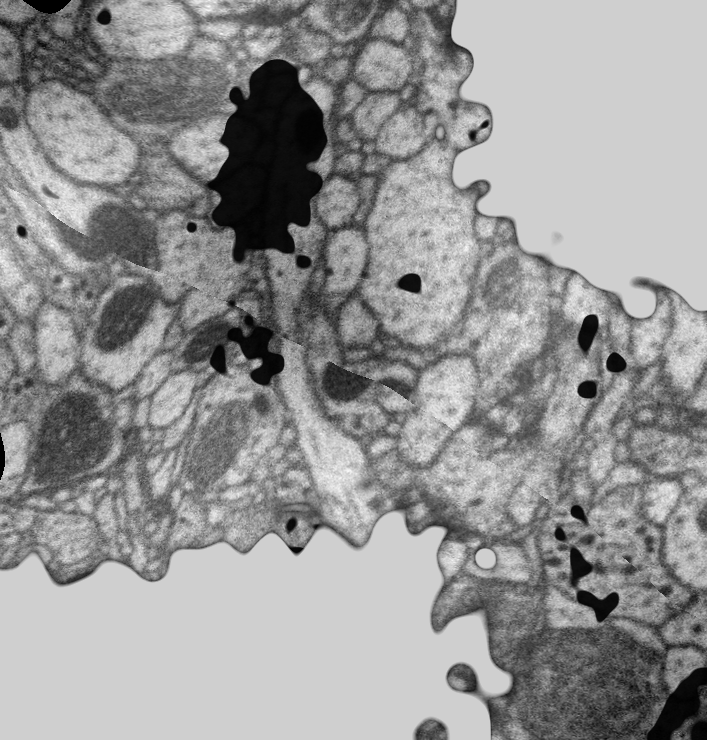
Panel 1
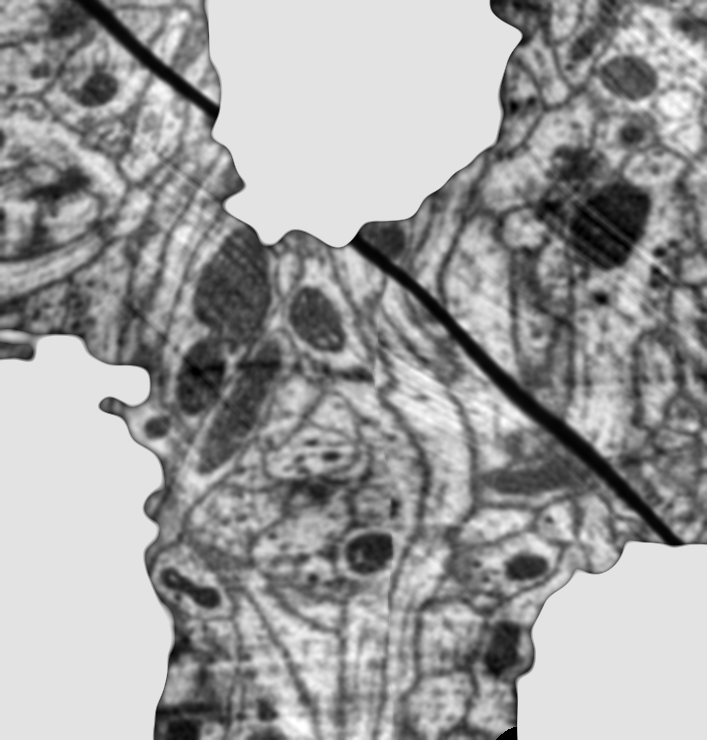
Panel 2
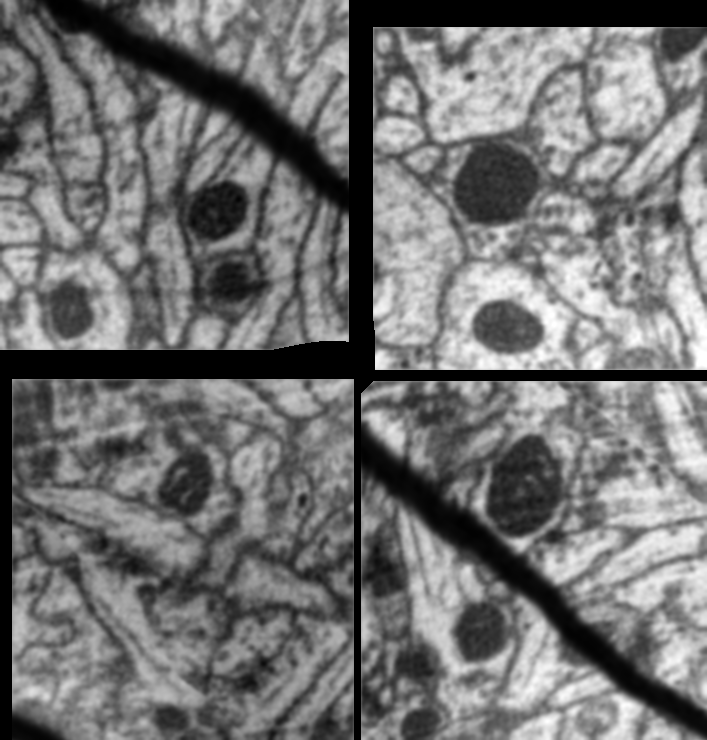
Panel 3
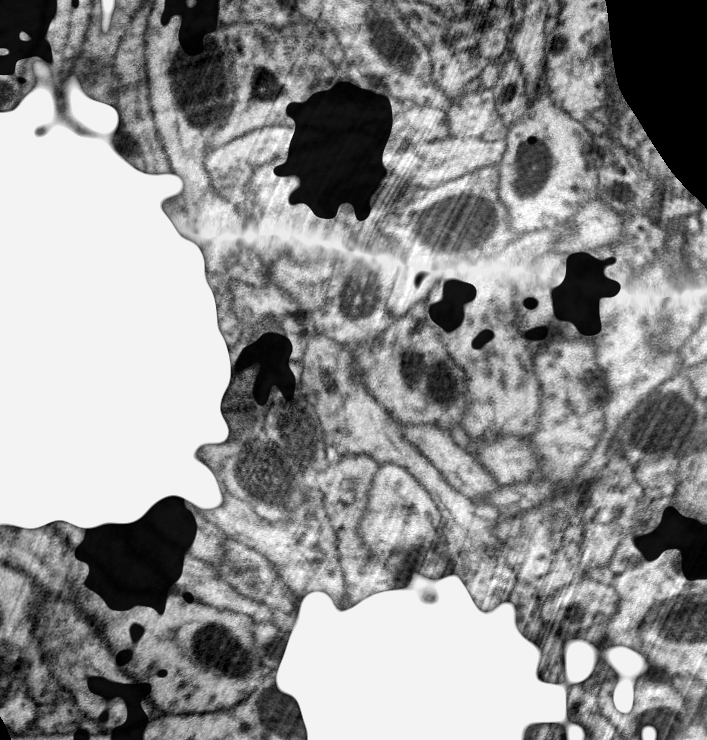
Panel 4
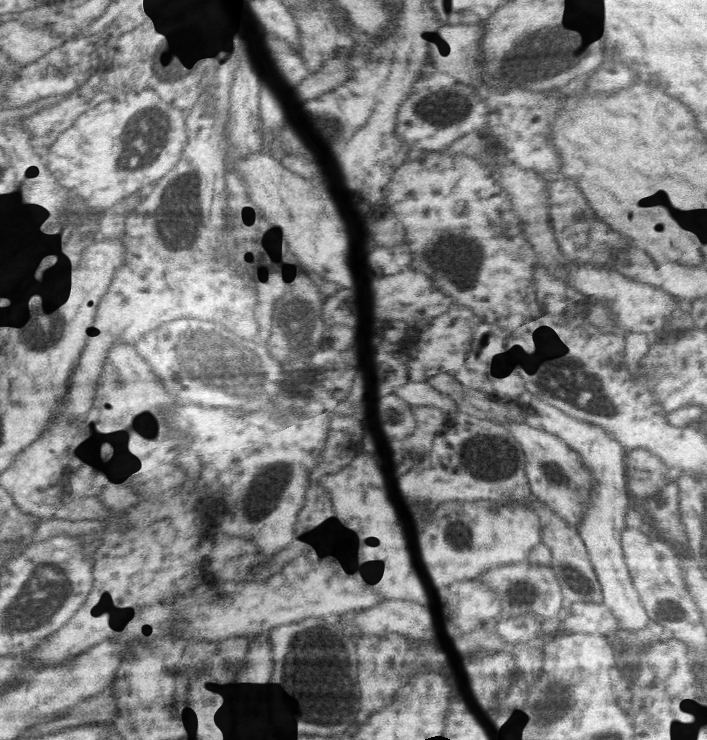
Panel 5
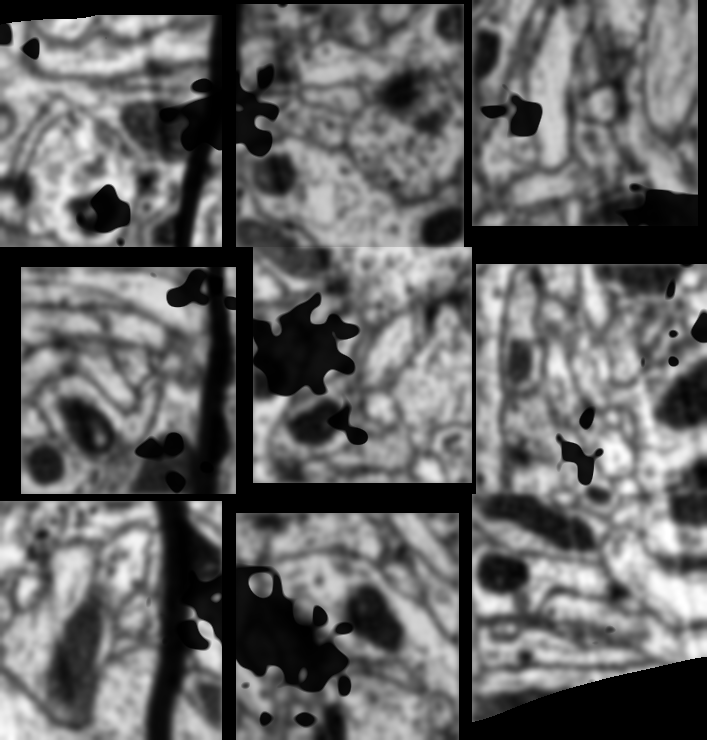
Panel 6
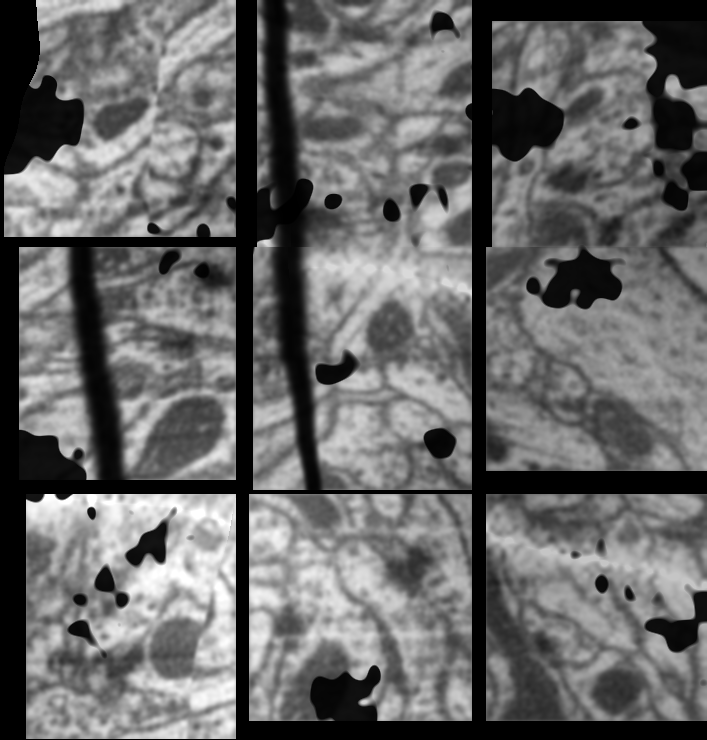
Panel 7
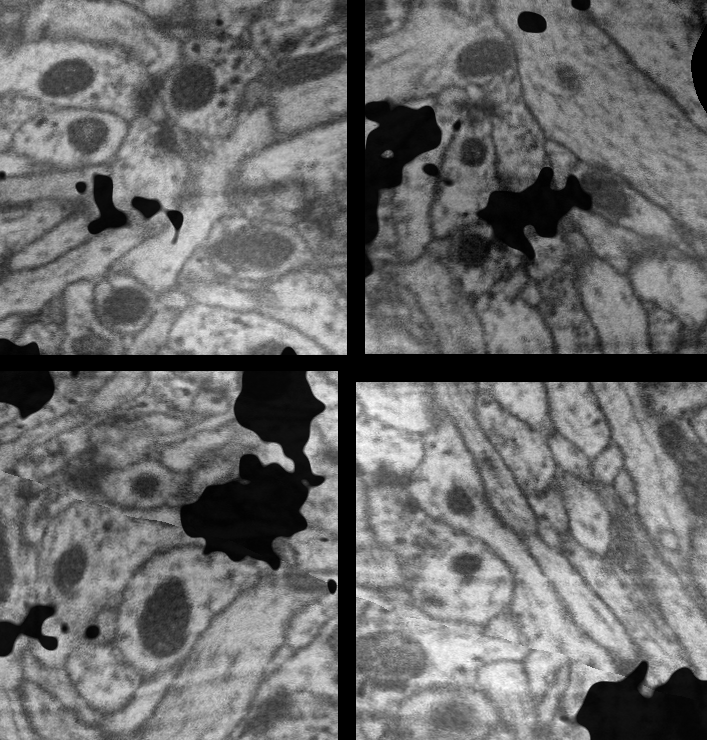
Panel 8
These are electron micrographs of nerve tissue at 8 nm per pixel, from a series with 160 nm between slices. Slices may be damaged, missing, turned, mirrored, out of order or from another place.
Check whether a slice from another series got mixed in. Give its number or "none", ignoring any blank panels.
1

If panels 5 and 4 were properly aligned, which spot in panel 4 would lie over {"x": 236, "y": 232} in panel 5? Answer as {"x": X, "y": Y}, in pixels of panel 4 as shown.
{"x": 294, "y": 549}

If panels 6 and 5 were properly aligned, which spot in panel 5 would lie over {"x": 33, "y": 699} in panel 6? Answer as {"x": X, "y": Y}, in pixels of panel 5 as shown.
{"x": 552, "y": 21}

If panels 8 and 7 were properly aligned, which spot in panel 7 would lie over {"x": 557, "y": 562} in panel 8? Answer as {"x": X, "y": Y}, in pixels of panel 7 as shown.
{"x": 333, "y": 515}

